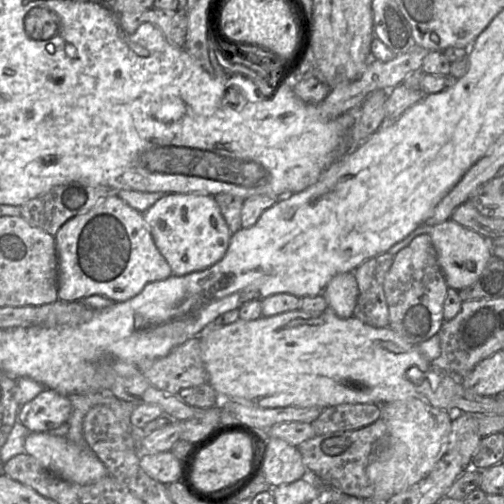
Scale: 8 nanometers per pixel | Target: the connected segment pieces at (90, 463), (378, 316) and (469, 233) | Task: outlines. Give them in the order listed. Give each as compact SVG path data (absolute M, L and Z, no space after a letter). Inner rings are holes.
M30 432L25 440L25 452L35 457L48 471L68 482L89 485L107 476L108 470L89 445L78 445L66 436L49 432Z
M384 252L364 261L353 271L359 288L354 316L372 327L389 326L384 280L393 259L394 256Z
M451 219L435 225L430 236L446 283L457 291L474 284L493 255L490 240Z

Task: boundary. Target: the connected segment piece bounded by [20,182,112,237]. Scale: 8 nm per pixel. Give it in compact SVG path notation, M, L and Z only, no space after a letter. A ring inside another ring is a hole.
M68 182L52 187L47 192L21 205L21 215L32 226L39 227L55 237L60 227L69 219L95 207L111 194L111 189L103 185Z

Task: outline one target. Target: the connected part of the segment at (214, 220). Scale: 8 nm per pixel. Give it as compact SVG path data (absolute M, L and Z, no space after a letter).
M168 193L144 213L154 242L174 275L182 276L211 267L221 260L232 233L214 196L195 193Z

